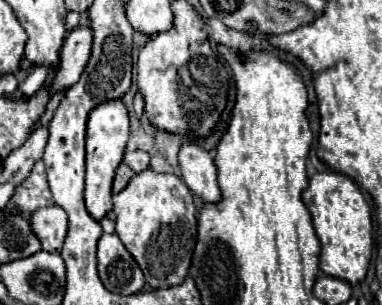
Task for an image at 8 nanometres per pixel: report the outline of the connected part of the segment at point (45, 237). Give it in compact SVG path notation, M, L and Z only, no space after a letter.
M60 206L40 208L32 214L32 230L42 242L42 250L58 254L68 230L68 214Z

